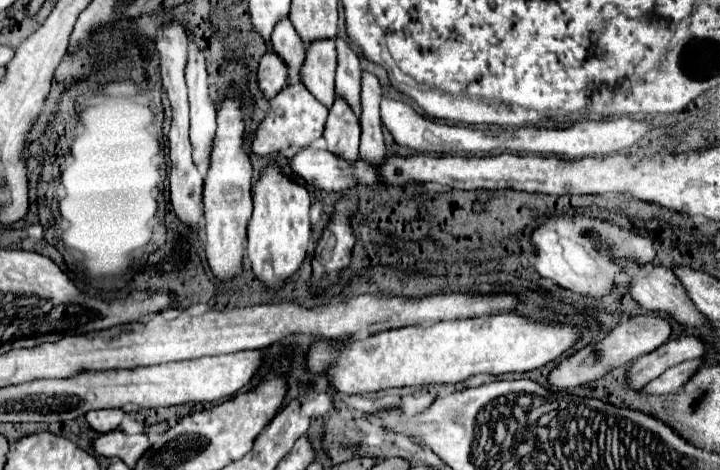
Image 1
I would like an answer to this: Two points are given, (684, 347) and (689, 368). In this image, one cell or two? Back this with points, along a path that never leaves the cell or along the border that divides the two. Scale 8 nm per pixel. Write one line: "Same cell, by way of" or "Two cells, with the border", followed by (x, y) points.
Two cells, with the border (641, 390), (644, 385), (662, 375), (670, 367), (675, 367), (692, 359), (702, 359)

